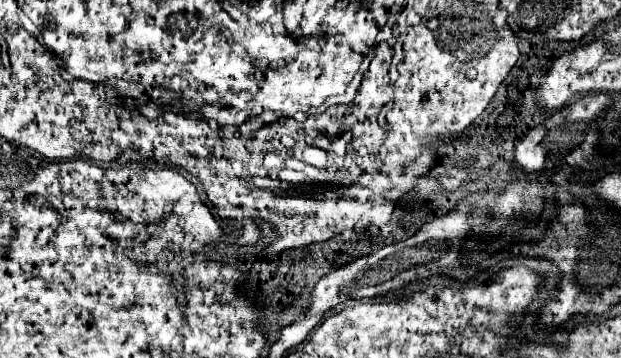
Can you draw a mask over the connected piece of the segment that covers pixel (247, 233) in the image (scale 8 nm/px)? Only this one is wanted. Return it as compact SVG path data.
M245 218L243 220L243 230L241 230L241 236L235 240L235 244L241 248L241 246L251 246L259 240L259 226L251 220L251 218Z

